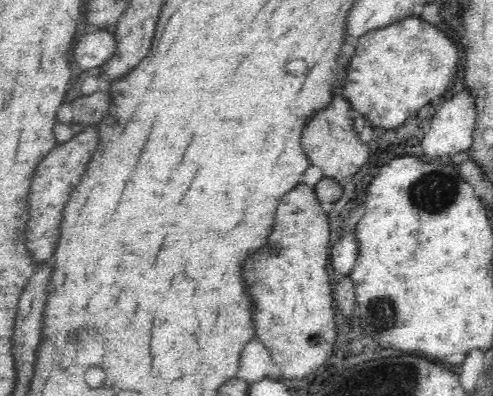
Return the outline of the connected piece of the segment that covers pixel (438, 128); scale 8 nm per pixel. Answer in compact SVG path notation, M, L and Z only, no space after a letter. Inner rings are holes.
M465 92L454 95L450 100L445 100L440 108L434 112L430 118L430 129L424 133L424 138L420 141L422 156L426 163L437 160L438 158L449 158L454 154L462 154L470 148L472 144L473 132L475 129L474 110L472 110L470 98L467 98Z

